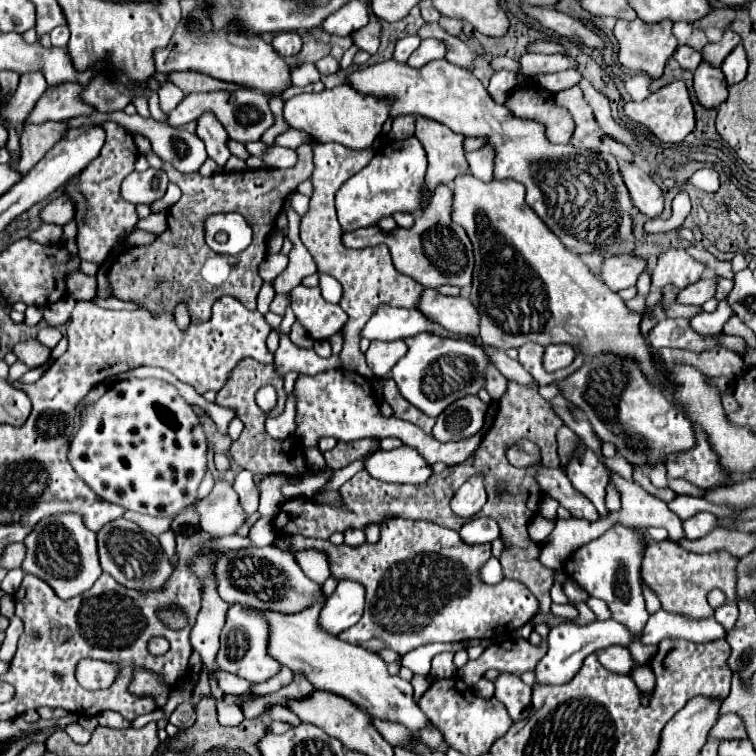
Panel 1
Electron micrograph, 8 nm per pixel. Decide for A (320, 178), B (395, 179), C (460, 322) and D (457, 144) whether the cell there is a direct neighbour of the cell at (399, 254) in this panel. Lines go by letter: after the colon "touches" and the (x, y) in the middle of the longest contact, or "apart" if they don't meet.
A: touches (390, 256)
B: touches (360, 227)
C: touches (430, 287)
D: touches (434, 193)

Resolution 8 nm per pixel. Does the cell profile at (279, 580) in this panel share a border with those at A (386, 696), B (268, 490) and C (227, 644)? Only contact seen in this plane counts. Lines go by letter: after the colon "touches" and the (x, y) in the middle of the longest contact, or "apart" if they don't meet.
A: touches (290, 613)
B: apart
C: touches (245, 605)

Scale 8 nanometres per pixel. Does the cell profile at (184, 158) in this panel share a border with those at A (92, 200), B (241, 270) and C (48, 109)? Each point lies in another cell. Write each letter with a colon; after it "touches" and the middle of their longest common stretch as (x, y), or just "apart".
A: touches (118, 123)
B: touches (171, 163)
C: touches (81, 115)

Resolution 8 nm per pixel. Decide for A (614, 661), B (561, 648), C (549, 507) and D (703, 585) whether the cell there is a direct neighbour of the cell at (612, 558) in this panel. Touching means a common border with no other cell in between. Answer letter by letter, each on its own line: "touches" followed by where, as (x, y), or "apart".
A: touches (632, 656)
B: touches (624, 628)
C: apart
D: touches (642, 563)

